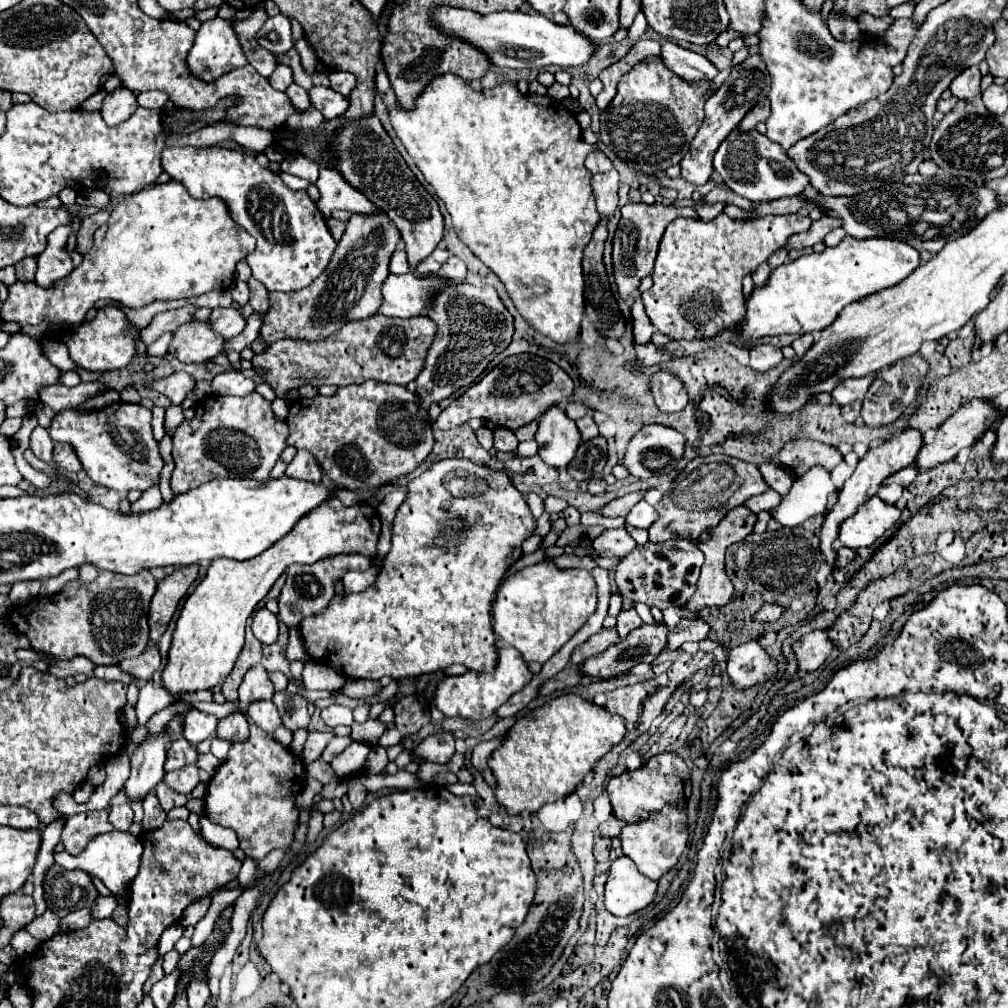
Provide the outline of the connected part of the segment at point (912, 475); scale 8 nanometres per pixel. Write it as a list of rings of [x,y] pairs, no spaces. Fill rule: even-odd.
[[[911,465],[905,469],[898,471],[898,475],[892,475],[892,477],[890,477],[886,483],[890,483],[890,481],[898,481],[898,483],[900,483],[900,481],[904,481],[904,483],[910,483],[910,481],[914,481],[918,474],[918,469],[915,466]]]

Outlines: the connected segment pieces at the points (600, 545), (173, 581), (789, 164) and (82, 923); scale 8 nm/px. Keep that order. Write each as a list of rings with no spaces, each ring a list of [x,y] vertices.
[[[608,529],[594,539],[594,549],[602,557],[624,557],[636,547],[636,541],[626,529]]]
[[[186,567],[186,569],[176,569],[172,575],[168,575],[164,581],[158,583],[148,615],[152,643],[156,643],[162,637],[180,599],[188,593],[188,587],[194,583],[196,577],[198,577],[198,567]]]
[[[734,129],[730,137],[724,139],[724,145],[720,145],[720,149],[716,151],[714,169],[722,175],[724,185],[730,191],[752,203],[766,203],[782,197],[802,195],[804,189],[810,185],[808,177],[794,165],[786,151],[756,129]]]
[[[84,907],[84,909],[78,909],[76,913],[70,913],[68,917],[64,917],[60,921],[60,927],[62,931],[72,931],[72,929],[84,929],[92,923],[92,909],[90,907]]]

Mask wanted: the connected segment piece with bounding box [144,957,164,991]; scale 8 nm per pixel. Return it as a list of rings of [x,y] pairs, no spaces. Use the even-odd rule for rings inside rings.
[[[158,957],[156,963],[152,965],[152,971],[150,971],[150,977],[148,977],[146,985],[144,985],[144,991],[150,991],[150,987],[152,987],[156,981],[160,981],[162,977],[164,977],[164,971],[162,971],[162,959]]]

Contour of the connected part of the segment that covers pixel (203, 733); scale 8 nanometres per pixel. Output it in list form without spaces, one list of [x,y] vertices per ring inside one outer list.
[[[192,709],[188,713],[188,721],[184,721],[184,739],[192,741],[192,745],[212,739],[216,735],[216,727],[218,727],[218,719],[210,713]]]

